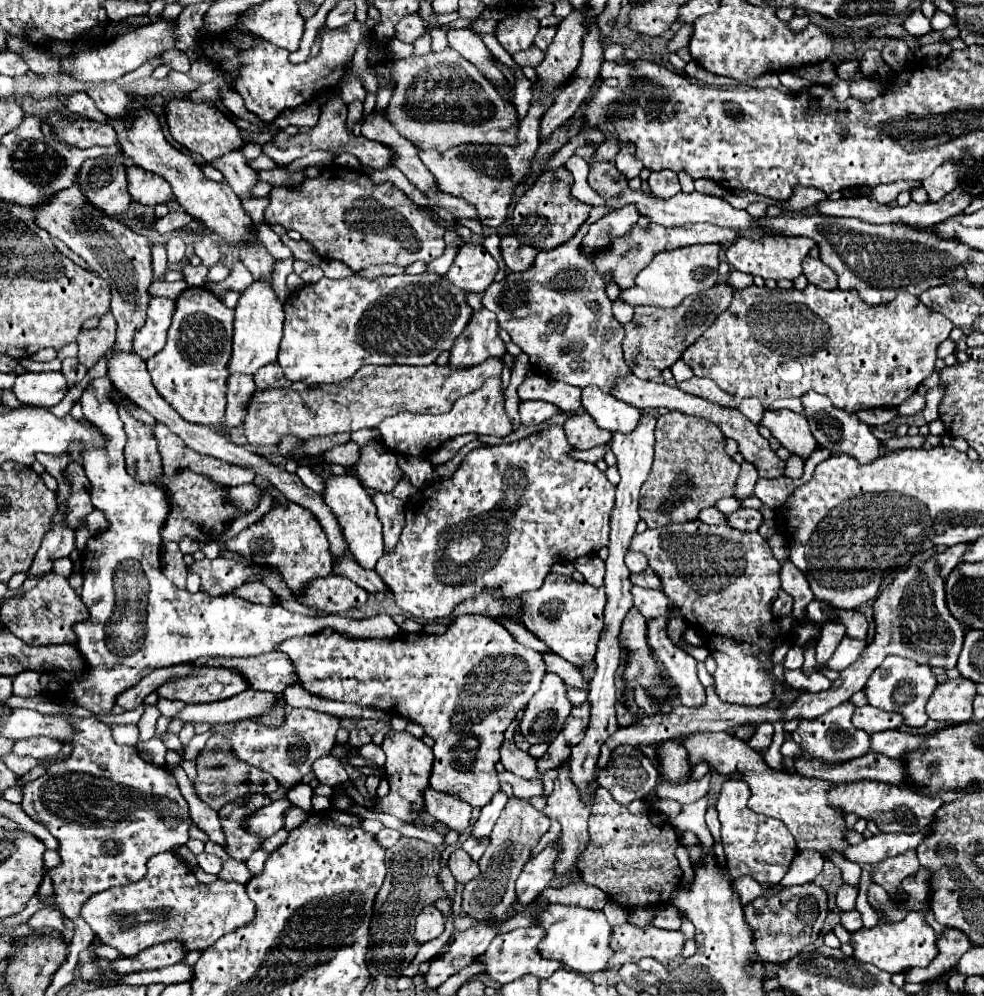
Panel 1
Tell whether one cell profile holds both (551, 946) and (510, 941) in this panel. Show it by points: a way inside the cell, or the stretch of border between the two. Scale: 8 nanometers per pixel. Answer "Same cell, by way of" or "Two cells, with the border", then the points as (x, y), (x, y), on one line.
Two cells, with the border (538, 925), (544, 930), (543, 941), (539, 942), (538, 945), (539, 954), (541, 954), (543, 958), (559, 961), (561, 964), (564, 964), (564, 967)

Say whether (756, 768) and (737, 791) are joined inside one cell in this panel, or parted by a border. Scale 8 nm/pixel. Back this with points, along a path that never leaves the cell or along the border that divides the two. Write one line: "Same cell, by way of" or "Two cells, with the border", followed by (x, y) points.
Two cells, with the border (726, 779), (740, 778), (748, 784), (748, 789), (751, 789), (748, 807), (753, 812), (764, 814), (783, 822)

